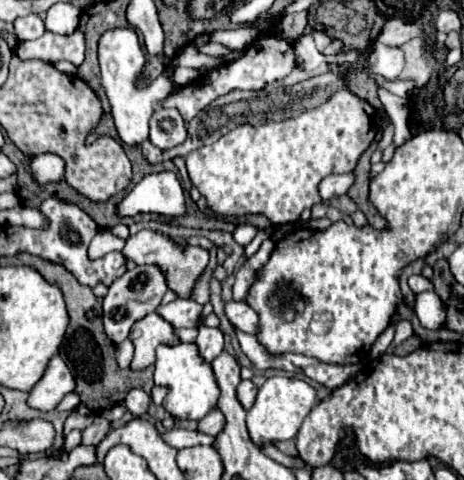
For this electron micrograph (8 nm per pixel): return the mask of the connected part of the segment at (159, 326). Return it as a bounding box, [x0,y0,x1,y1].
[130,311,178,371]

